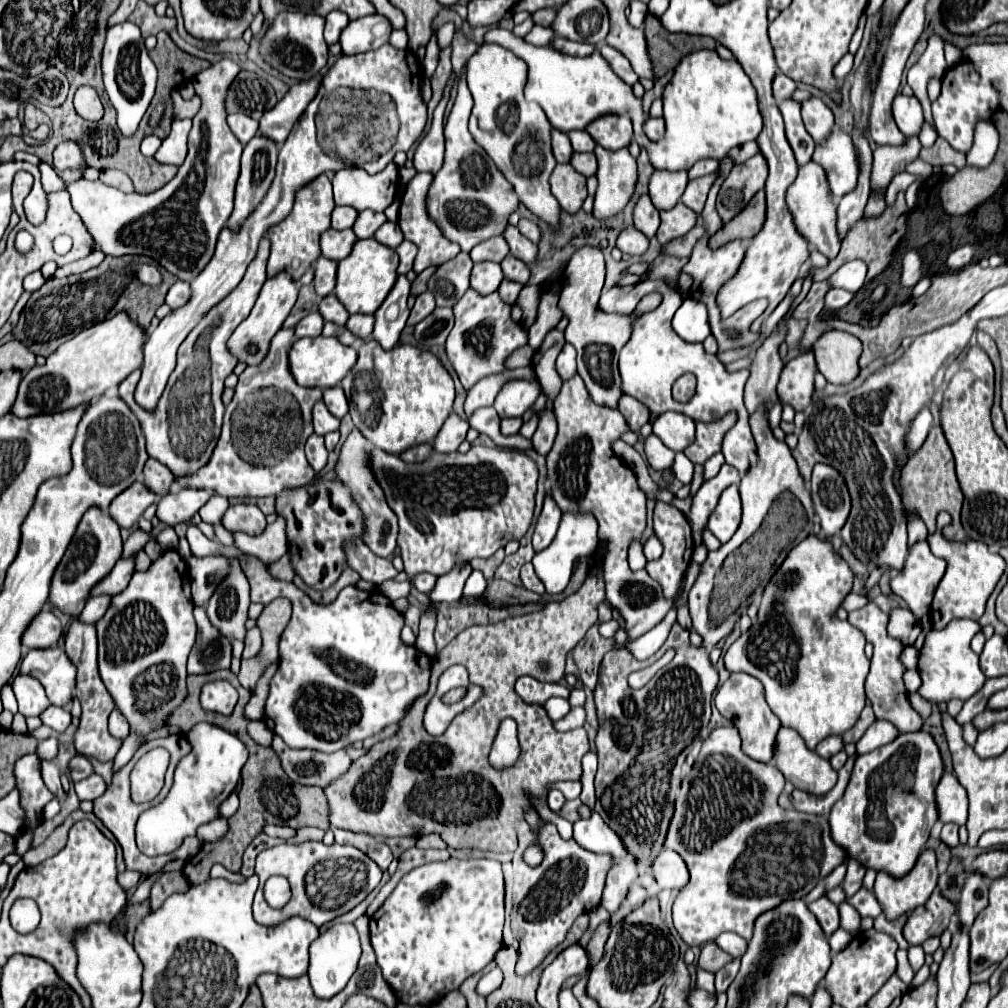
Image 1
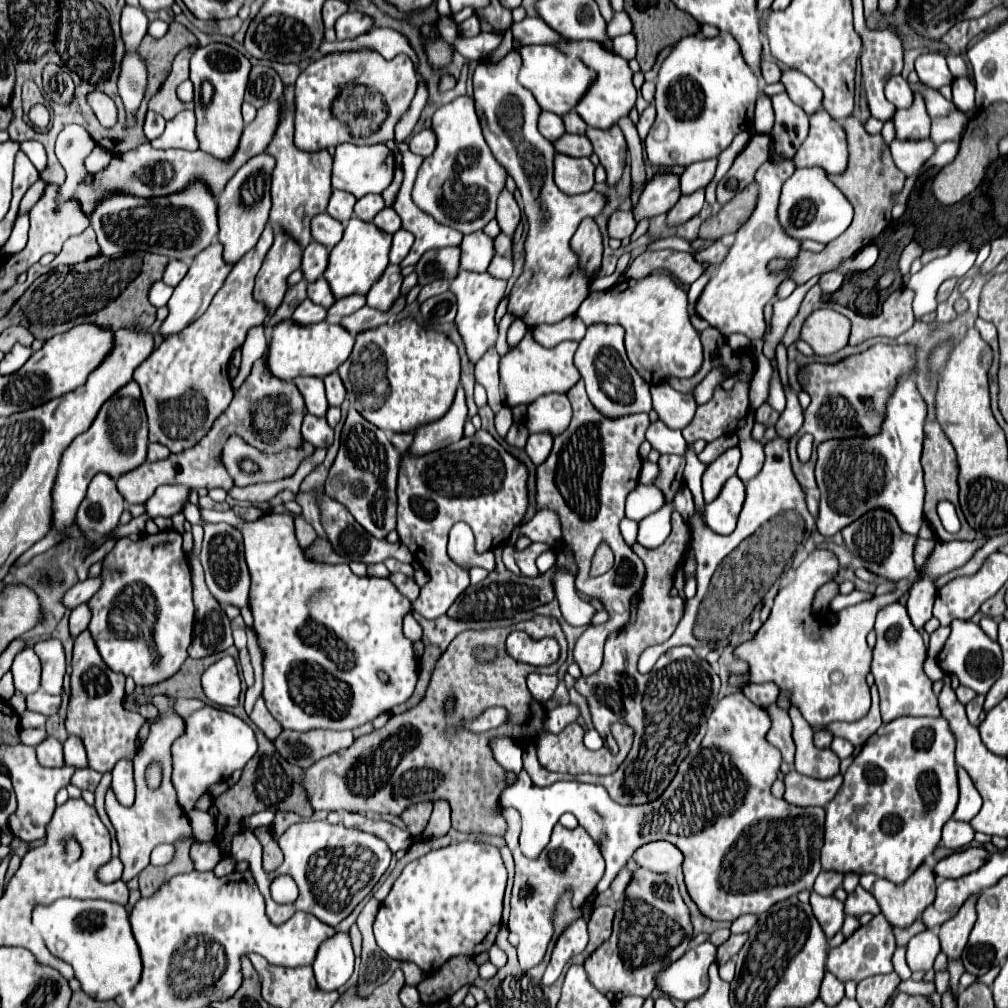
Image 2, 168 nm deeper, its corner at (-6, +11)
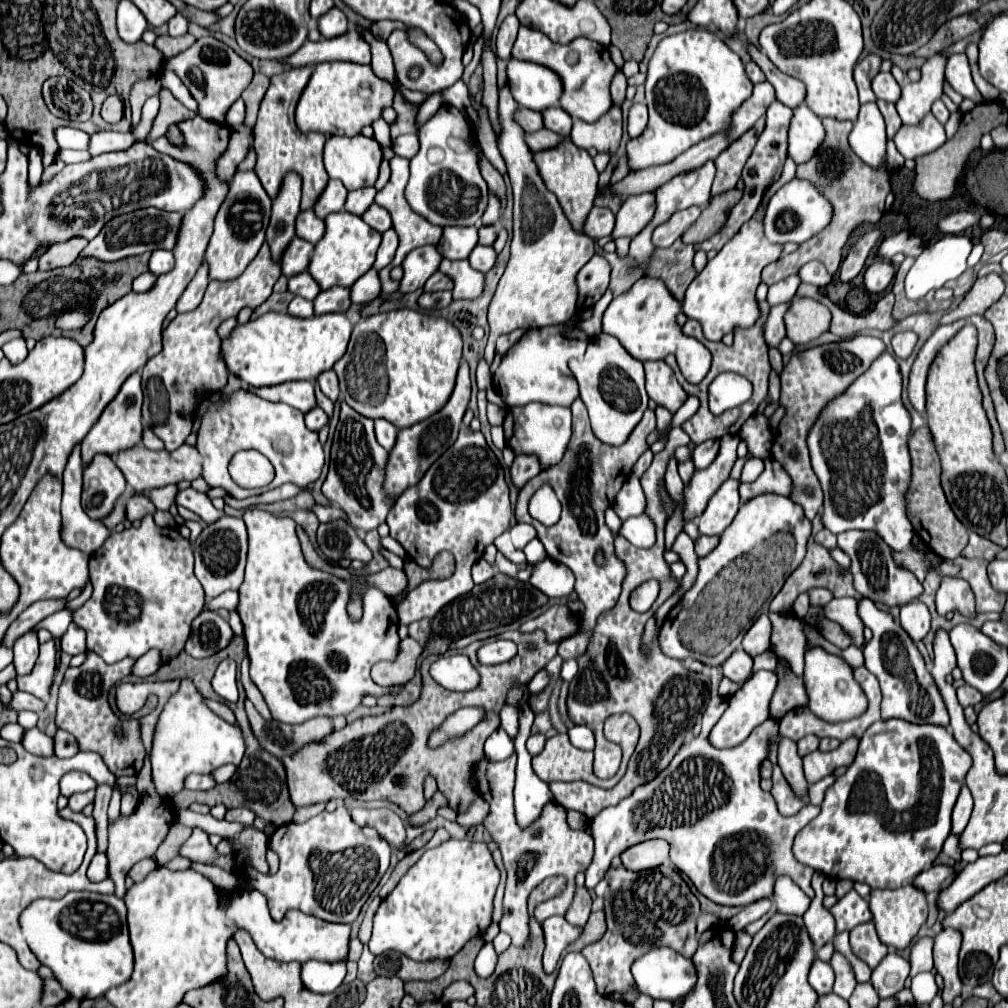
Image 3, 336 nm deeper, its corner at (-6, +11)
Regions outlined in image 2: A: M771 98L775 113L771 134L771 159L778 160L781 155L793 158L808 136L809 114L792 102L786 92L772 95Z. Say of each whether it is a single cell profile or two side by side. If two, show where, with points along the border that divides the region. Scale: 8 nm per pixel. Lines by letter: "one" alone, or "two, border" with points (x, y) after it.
A: one

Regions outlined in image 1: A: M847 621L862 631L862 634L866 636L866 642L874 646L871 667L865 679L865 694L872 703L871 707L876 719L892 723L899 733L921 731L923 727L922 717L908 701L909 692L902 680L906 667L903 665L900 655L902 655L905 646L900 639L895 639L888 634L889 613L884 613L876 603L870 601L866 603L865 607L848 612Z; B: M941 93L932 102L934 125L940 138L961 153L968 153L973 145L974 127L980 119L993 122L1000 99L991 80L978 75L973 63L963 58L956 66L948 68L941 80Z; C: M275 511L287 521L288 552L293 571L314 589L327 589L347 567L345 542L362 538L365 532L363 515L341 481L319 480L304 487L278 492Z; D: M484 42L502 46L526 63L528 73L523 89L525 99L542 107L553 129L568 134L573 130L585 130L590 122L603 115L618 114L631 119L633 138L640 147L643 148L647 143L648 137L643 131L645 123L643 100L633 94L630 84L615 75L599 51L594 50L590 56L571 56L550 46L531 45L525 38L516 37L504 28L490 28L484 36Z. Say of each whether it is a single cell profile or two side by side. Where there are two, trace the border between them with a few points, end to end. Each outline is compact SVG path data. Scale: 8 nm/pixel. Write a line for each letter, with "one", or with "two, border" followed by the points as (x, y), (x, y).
A: one
B: one
C: one
D: one

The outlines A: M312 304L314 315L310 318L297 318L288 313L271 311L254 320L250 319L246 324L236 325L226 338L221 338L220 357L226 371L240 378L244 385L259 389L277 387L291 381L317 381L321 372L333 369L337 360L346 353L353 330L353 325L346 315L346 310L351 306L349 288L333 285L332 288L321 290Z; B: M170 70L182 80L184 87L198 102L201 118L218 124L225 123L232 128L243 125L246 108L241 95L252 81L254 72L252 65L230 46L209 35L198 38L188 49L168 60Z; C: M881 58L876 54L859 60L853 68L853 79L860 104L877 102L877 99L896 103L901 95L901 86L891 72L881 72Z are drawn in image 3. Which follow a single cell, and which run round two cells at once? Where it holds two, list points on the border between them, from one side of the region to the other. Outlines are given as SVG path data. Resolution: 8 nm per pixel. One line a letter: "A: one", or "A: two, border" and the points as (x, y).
A: two, border (345, 313), (340, 310), (314, 315)
B: two, border (241, 97), (224, 113), (223, 118), (225, 122)
C: two, border (879, 72), (875, 72), (871, 76), (870, 81), (872, 93), (877, 98)

